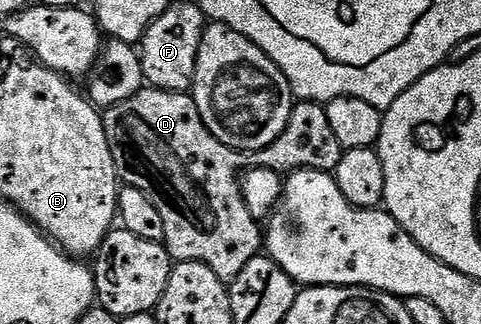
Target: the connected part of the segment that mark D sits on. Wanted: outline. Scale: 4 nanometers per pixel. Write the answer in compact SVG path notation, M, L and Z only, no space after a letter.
M143 88L135 96L131 96L119 104L108 107L108 109L104 111L103 121L105 124L107 144L109 145L111 156L113 157L113 169L116 170L118 179L120 179L124 185L143 192L143 196L147 196L147 200L151 200L151 204L155 204L155 212L159 212L159 216L163 216L163 232L165 233L163 245L165 249L169 251L170 259L172 259L174 263L202 262L203 264L207 264L207 268L211 268L211 272L215 272L223 280L237 278L239 272L243 272L243 268L247 268L249 261L258 257L263 250L263 234L259 229L259 222L257 226L256 220L253 219L253 217L255 217L254 211L243 200L243 196L241 195L242 183L239 181L239 175L242 172L248 172L250 170L273 170L279 176L288 175L294 170L323 170L333 172L336 171L343 153L339 140L335 140L335 134L331 132L331 124L327 121L325 106L319 102L298 101L296 105L294 105L291 116L287 120L287 128L283 128L281 135L271 144L267 144L267 148L263 148L262 150L250 150L248 152L233 150L227 144L215 140L215 136L211 136L211 132L203 124L203 120L195 108L192 97L190 97L188 93L178 92L176 90Z

